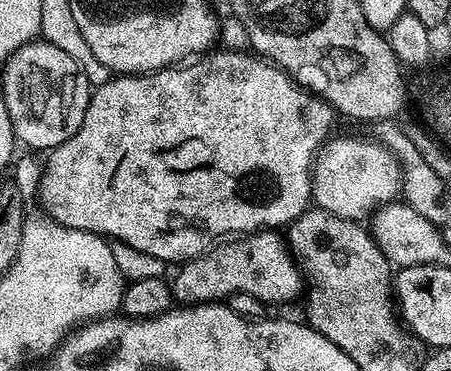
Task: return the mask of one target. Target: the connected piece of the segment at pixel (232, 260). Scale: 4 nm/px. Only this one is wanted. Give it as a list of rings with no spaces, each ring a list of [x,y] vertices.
[[[258,231],[214,244],[201,256],[184,262],[178,269],[181,270],[171,277],[173,300],[185,307],[221,303],[236,293],[255,295],[266,303],[289,301],[303,289],[297,262],[282,234],[277,231]]]

